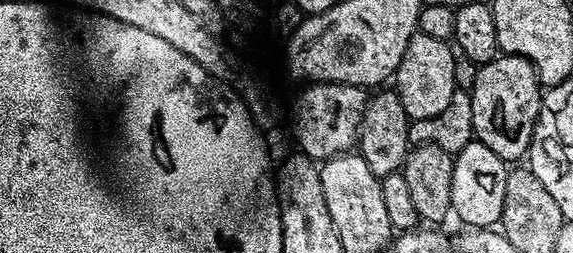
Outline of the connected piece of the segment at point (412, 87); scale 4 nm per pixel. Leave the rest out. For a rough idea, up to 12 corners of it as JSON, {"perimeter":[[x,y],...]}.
{"perimeter":[[416,32],[394,74],[412,121],[442,115],[458,57]]}

